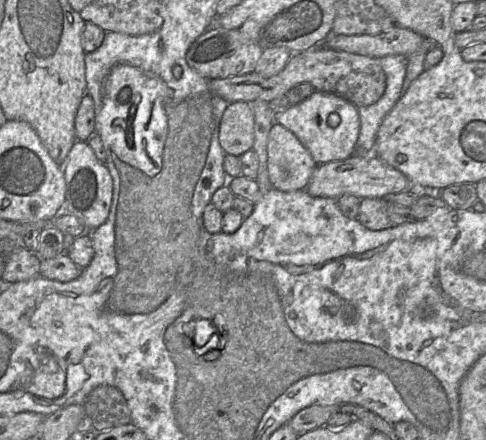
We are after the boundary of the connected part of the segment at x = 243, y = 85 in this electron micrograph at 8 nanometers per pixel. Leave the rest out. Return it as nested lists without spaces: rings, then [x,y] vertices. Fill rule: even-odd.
[[[315,45],[301,53],[292,53],[285,68],[272,77],[266,78],[252,72],[225,79],[209,79],[210,90],[229,103],[254,100],[270,102],[276,97],[287,96],[289,90],[303,83],[311,84],[317,91],[338,95],[356,107],[361,107],[379,100],[386,88],[386,76],[379,64],[379,58]]]

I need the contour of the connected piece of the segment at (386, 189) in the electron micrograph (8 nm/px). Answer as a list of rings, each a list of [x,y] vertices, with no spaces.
[[[355,153],[345,160],[317,165],[305,191],[313,197],[339,198],[344,194],[353,194],[360,199],[383,198],[402,191],[439,196],[441,194],[441,191],[412,184],[403,173],[371,153]]]

